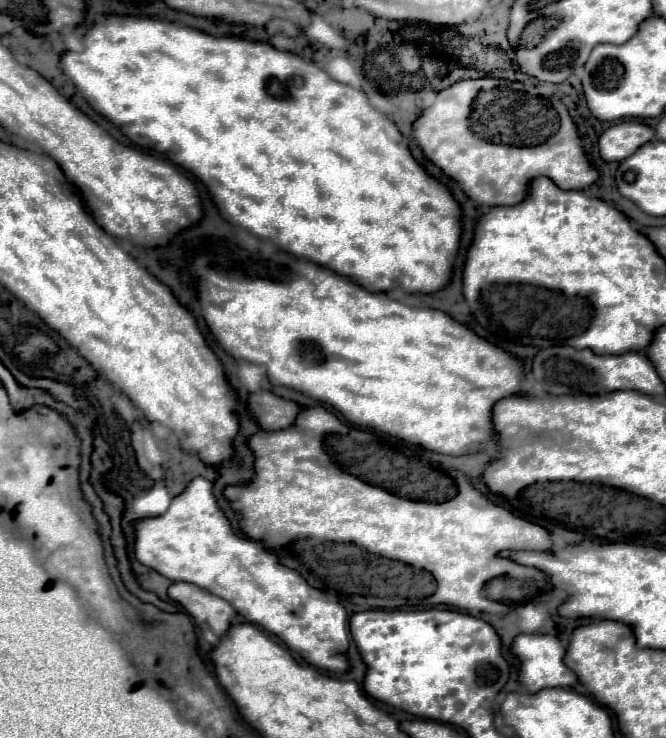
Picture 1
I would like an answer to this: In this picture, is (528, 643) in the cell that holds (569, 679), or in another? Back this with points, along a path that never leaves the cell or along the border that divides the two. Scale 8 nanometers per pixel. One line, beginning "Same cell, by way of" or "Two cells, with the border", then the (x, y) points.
Same cell, by way of (558, 679), (557, 653)

